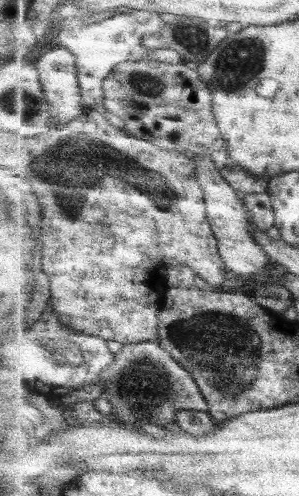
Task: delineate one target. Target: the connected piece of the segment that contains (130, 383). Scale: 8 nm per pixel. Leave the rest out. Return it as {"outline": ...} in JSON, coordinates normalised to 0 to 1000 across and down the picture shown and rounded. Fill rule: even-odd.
{"outline":[[[532,688],[411,696],[385,716],[388,724],[338,748],[334,768],[348,784],[341,800],[368,808],[381,841],[401,857],[435,861],[462,857],[455,861],[462,869],[472,865],[465,857],[492,851],[552,861],[542,841],[548,817],[572,817],[585,829],[699,827],[699,813],[666,782],[652,758],[582,724]]]}

